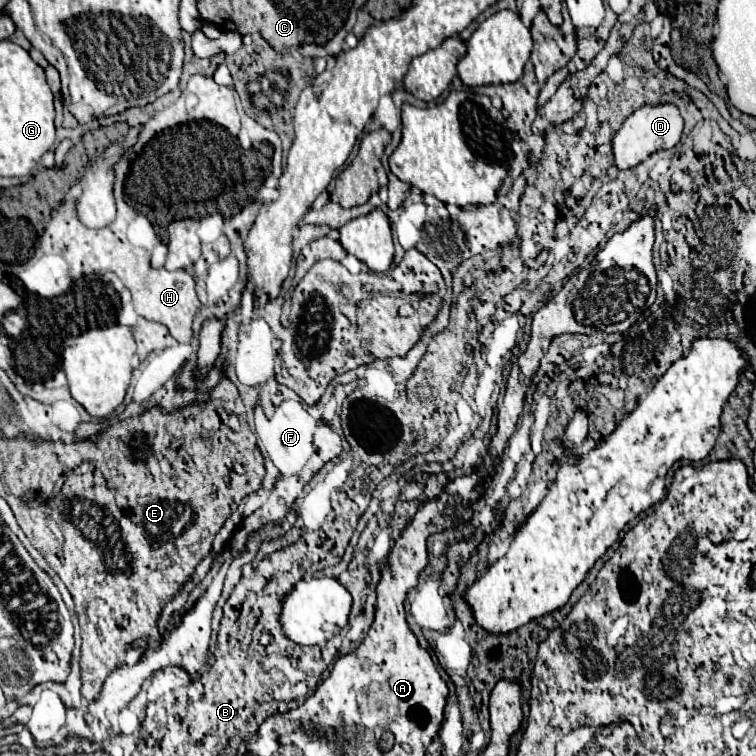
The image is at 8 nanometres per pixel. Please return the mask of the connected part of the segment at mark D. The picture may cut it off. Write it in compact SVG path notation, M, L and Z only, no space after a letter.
M661 104L661 106L641 106L635 110L619 128L619 132L613 138L613 154L615 154L615 166L619 170L635 168L643 160L647 160L653 152L669 150L673 148L683 136L683 118L679 110L673 104Z

